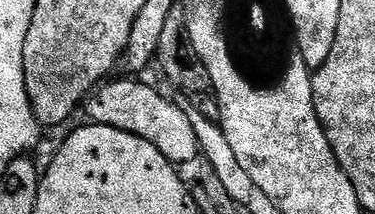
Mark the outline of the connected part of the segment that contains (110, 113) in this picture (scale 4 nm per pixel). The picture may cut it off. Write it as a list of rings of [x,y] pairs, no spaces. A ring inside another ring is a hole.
[[[109,81],[95,88],[85,102],[84,110],[86,109],[90,116],[87,118],[93,124],[116,127],[152,143],[152,147],[156,147],[160,155],[164,155],[178,167],[182,167],[185,161],[192,160],[194,156],[199,156],[200,150],[190,113],[186,114],[176,102],[169,101],[150,85],[141,85],[138,81]]]

